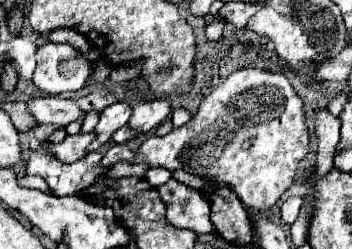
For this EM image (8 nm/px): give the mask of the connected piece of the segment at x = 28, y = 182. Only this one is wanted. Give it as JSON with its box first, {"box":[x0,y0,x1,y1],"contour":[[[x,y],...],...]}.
{"box":[16,174,52,194],"contour":[[[18,174],[18,176],[16,176],[16,180],[18,180],[18,184],[20,184],[20,186],[24,186],[24,188],[36,188],[36,190],[40,190],[40,192],[44,192],[44,194],[52,194],[52,192],[48,190],[48,186],[44,184],[44,180],[42,180],[42,178],[38,178],[38,176]]]}

